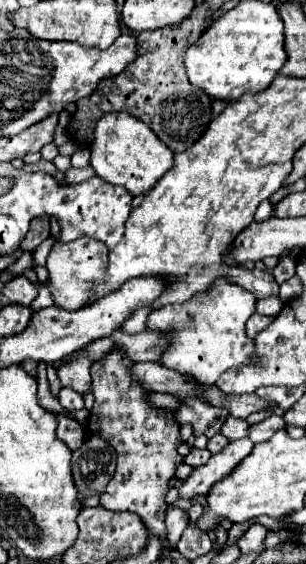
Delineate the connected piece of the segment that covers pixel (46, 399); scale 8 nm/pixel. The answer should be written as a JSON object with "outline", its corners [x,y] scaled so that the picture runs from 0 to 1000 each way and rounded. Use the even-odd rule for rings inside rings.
{"outline":[[[121,644],[121,668],[127,668],[127,697],[121,697],[121,704],[127,704],[127,715],[147,722],[147,725],[160,725],[160,729],[180,729],[180,732],[199,732],[206,729],[206,722],[193,718],[193,711],[167,700],[167,693],[160,693],[160,679],[154,679],[154,644]]]}

